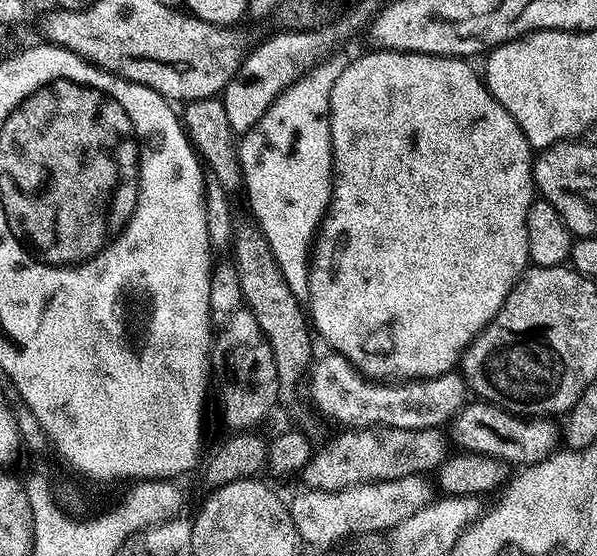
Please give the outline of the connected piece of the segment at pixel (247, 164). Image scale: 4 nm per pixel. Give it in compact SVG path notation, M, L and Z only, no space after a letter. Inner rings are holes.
M334 53L321 63L315 64L313 68L299 76L290 87L280 92L258 123L243 134L238 143L238 156L244 176L244 195L250 198L249 214L264 233L268 245L272 245L272 257L276 257L276 265L280 265L280 273L284 273L288 289L296 293L305 293L308 289L312 244L319 234L334 188L330 98L332 85L336 77L340 77L347 62L347 56Z

